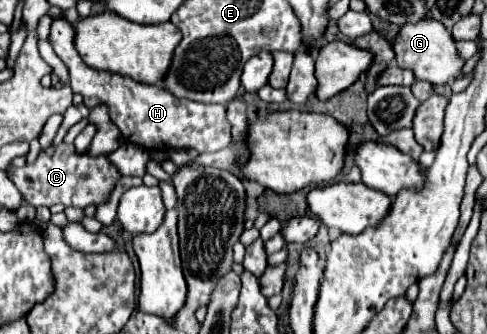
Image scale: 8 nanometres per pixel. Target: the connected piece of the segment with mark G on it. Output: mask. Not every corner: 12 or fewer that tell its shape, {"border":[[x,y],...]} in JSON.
{"border":[[436,19],[404,25],[394,39],[398,67],[446,85],[464,59]]}

